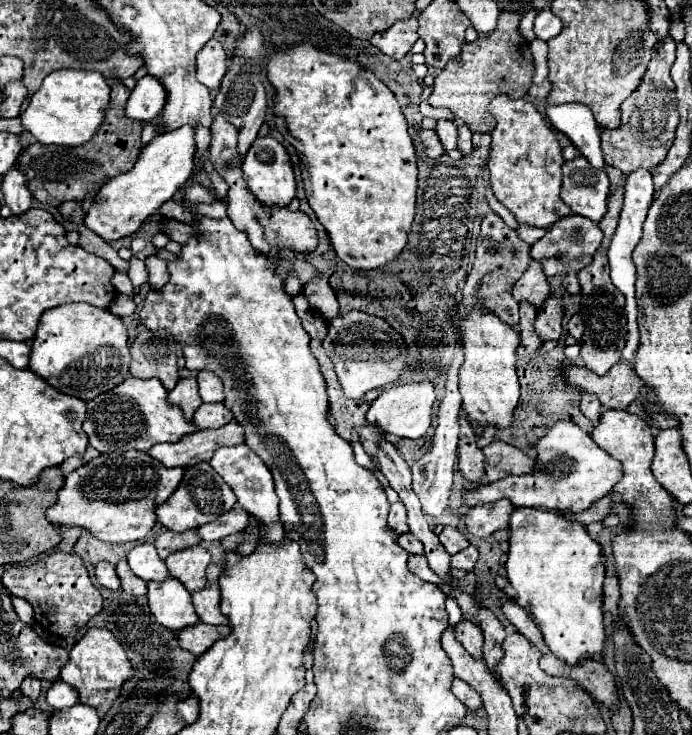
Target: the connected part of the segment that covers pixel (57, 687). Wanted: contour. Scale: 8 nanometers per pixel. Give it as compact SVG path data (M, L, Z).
M56 680L50 686L48 694L46 694L46 702L54 710L64 710L64 708L70 708L70 706L74 706L78 702L78 694L76 694L76 690L72 686L64 684L62 680Z

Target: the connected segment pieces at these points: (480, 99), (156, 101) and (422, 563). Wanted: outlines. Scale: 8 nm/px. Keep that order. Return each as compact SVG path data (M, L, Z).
M502 12L498 18L498 28L490 36L464 44L462 62L448 62L448 66L436 76L434 92L430 94L428 104L434 108L448 108L454 114L454 120L470 126L472 132L492 132L494 118L488 114L488 104L492 98L498 94L506 94L512 100L524 98L532 84L534 62L528 42L518 32L518 22L518 12Z
M144 76L142 80L136 82L136 88L128 98L126 118L150 122L160 114L162 106L164 106L164 86L156 78Z
M424 554L410 555L408 558L408 567L410 571L426 582L433 583L449 597L453 597L452 587L438 575L432 572Z

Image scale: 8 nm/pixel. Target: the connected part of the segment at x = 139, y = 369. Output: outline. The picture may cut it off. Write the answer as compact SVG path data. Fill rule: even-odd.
M142 330L130 348L130 374L136 378L158 378L166 390L172 390L180 380L176 348L176 340L166 330Z

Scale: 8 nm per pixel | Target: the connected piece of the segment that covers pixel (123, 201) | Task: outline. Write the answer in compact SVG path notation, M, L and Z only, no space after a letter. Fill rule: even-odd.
M192 126L158 134L146 148L142 148L138 162L128 174L110 178L100 188L92 208L86 214L86 226L92 228L104 242L114 242L118 238L136 234L146 218L152 216L166 200L170 200L178 192L178 186L190 178L194 150L196 144Z

